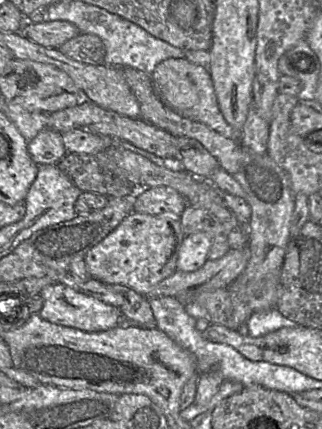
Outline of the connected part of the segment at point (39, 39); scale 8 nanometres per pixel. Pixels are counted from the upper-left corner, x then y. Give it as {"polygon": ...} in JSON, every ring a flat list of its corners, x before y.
{"polygon":[[68,21,25,22,21,33,46,48,60,48,66,41,78,35,79,30]]}

